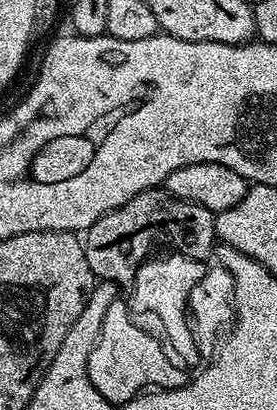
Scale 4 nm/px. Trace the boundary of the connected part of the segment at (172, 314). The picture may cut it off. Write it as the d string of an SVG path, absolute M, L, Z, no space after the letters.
M177 251L167 253L170 253L167 257L154 255L143 261L138 274L134 276L132 288L129 290L130 297L128 296L130 318L150 336L168 333L168 341L174 337L174 349L188 359L190 367L190 341L195 335L188 316L189 293L205 275L207 266Z

